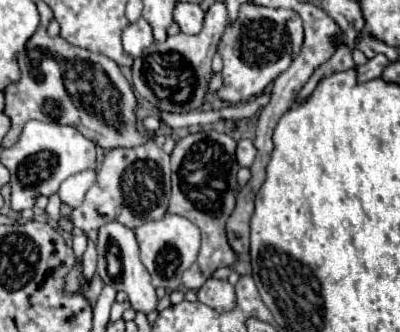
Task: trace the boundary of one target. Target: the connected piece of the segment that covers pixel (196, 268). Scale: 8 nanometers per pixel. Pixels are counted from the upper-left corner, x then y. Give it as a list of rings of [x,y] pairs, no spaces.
[[[200,131],[194,135],[182,137],[172,157],[172,199],[168,213],[182,215],[190,219],[202,231],[202,249],[196,263],[182,275],[182,283],[188,289],[200,289],[204,281],[220,267],[236,263],[236,253],[226,239],[226,219],[234,211],[238,195],[238,163],[236,163],[236,141],[218,131]]]

